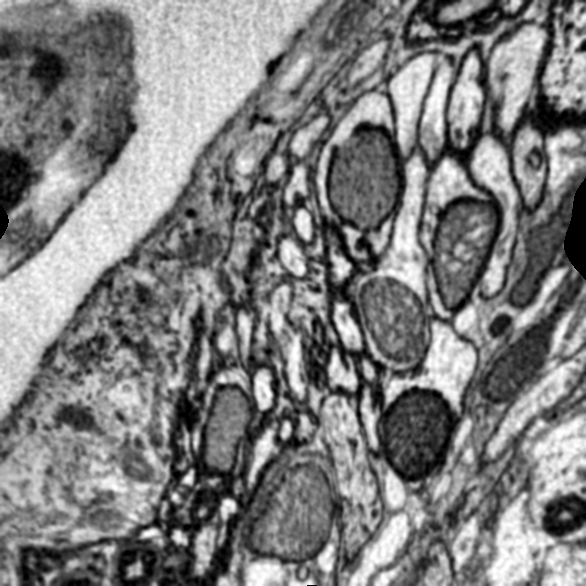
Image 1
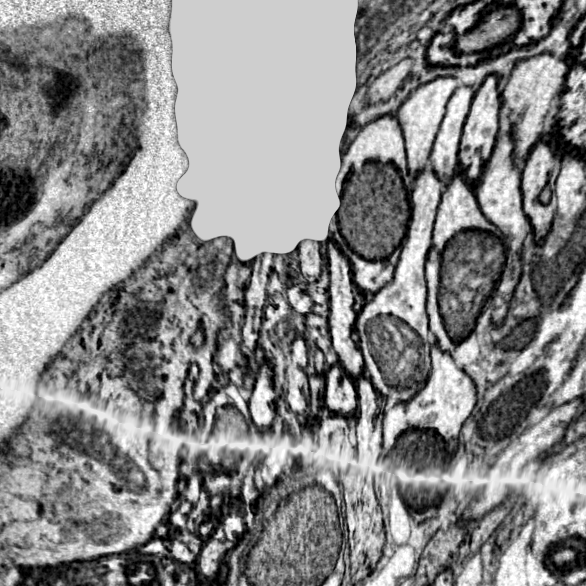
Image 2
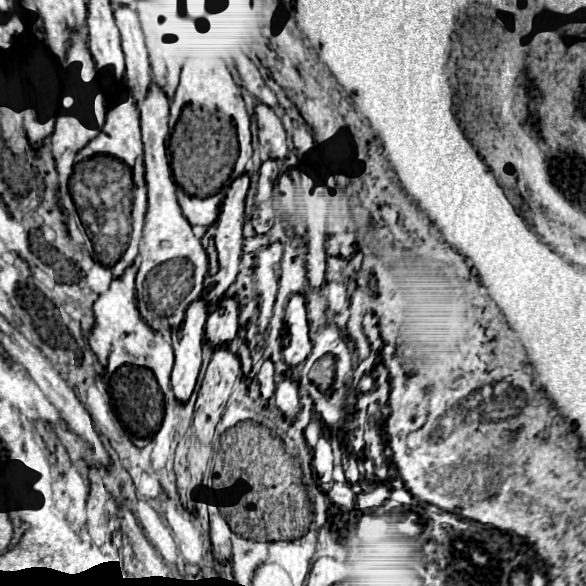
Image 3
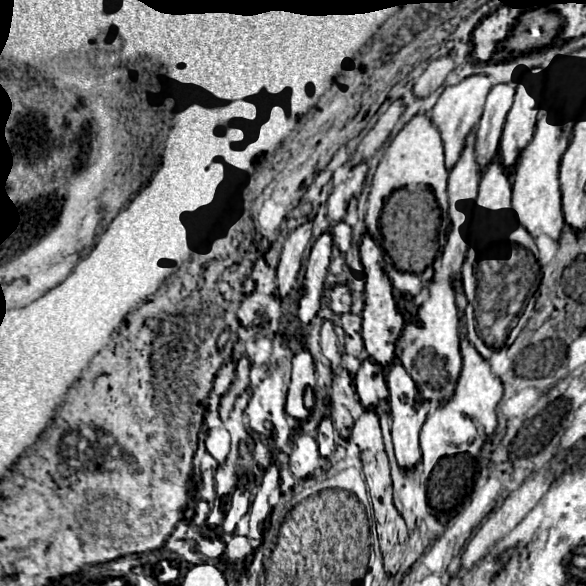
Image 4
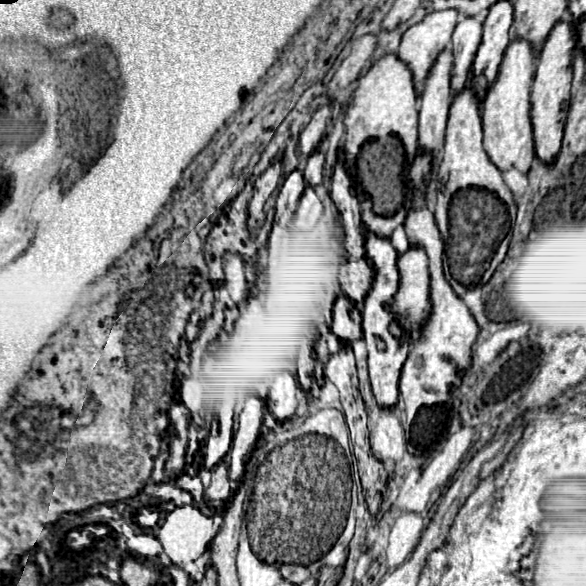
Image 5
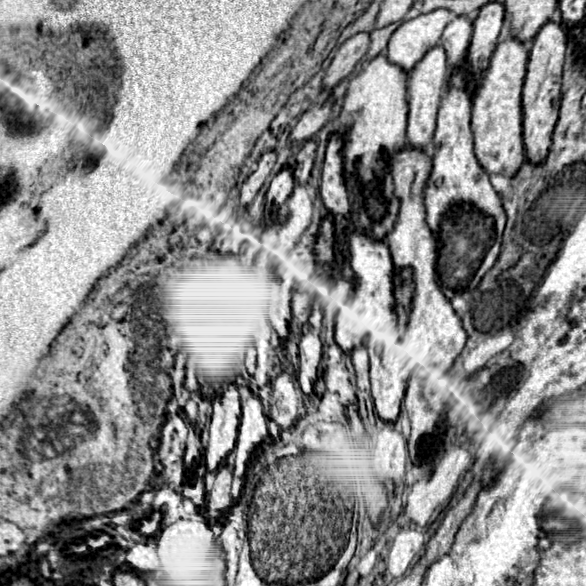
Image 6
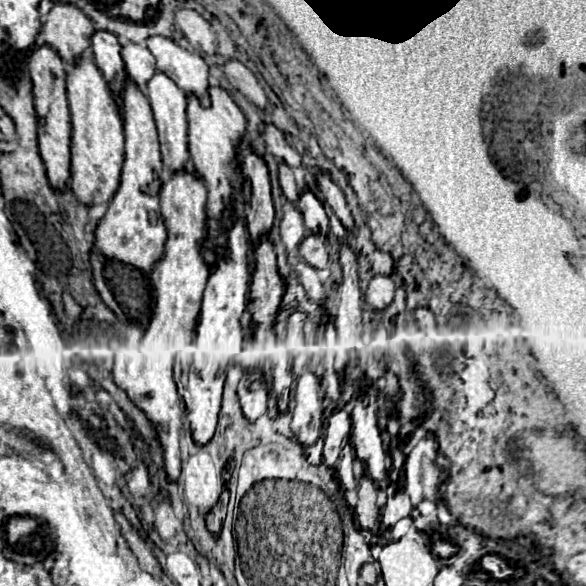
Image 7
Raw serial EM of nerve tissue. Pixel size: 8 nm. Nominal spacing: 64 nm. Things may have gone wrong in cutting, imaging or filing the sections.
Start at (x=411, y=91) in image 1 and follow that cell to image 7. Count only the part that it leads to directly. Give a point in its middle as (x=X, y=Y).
(x=187, y=71)

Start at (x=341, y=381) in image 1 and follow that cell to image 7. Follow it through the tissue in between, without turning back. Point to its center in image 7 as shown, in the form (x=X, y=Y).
(x=267, y=289)

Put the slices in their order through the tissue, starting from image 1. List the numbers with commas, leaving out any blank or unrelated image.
1, 2, 3, 4, 5, 6, 7

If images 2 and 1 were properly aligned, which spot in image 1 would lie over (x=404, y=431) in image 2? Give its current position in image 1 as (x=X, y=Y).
(x=407, y=399)

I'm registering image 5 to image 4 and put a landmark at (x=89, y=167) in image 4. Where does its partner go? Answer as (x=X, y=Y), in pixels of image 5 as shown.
(x=42, y=146)

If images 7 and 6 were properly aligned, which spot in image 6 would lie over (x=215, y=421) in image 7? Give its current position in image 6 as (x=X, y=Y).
(x=378, y=396)

